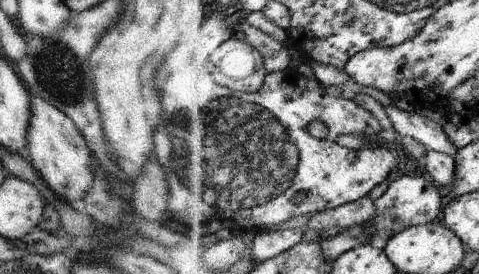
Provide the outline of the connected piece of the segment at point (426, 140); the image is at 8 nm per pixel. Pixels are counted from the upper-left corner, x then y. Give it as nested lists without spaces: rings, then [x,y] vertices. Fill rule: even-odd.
[[[394,103],[388,106],[387,110],[402,137],[406,135],[412,136],[423,143],[428,151],[438,150],[452,157],[458,151],[448,139],[447,133],[444,133],[441,122],[436,123],[432,119],[422,117],[415,110],[403,110]]]

